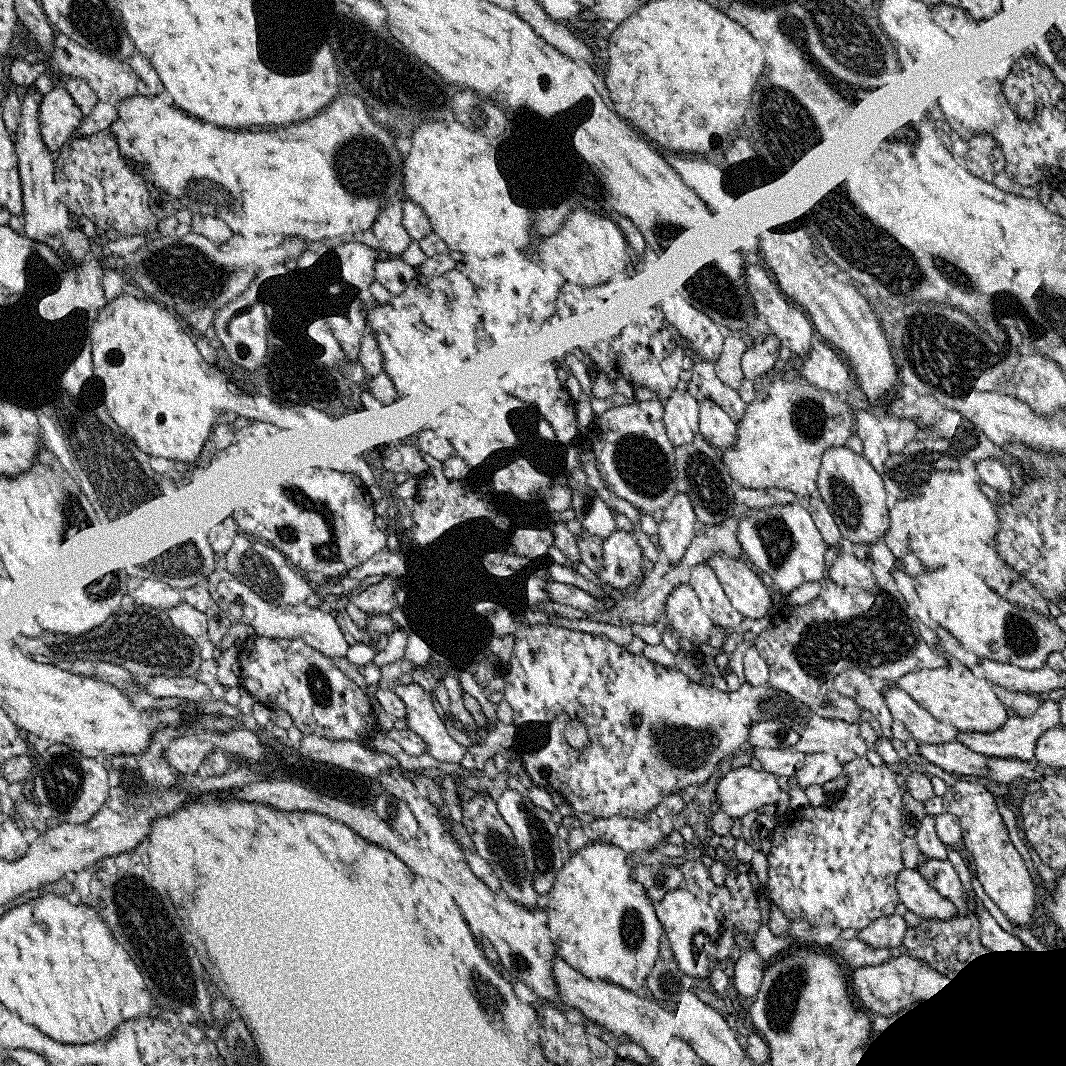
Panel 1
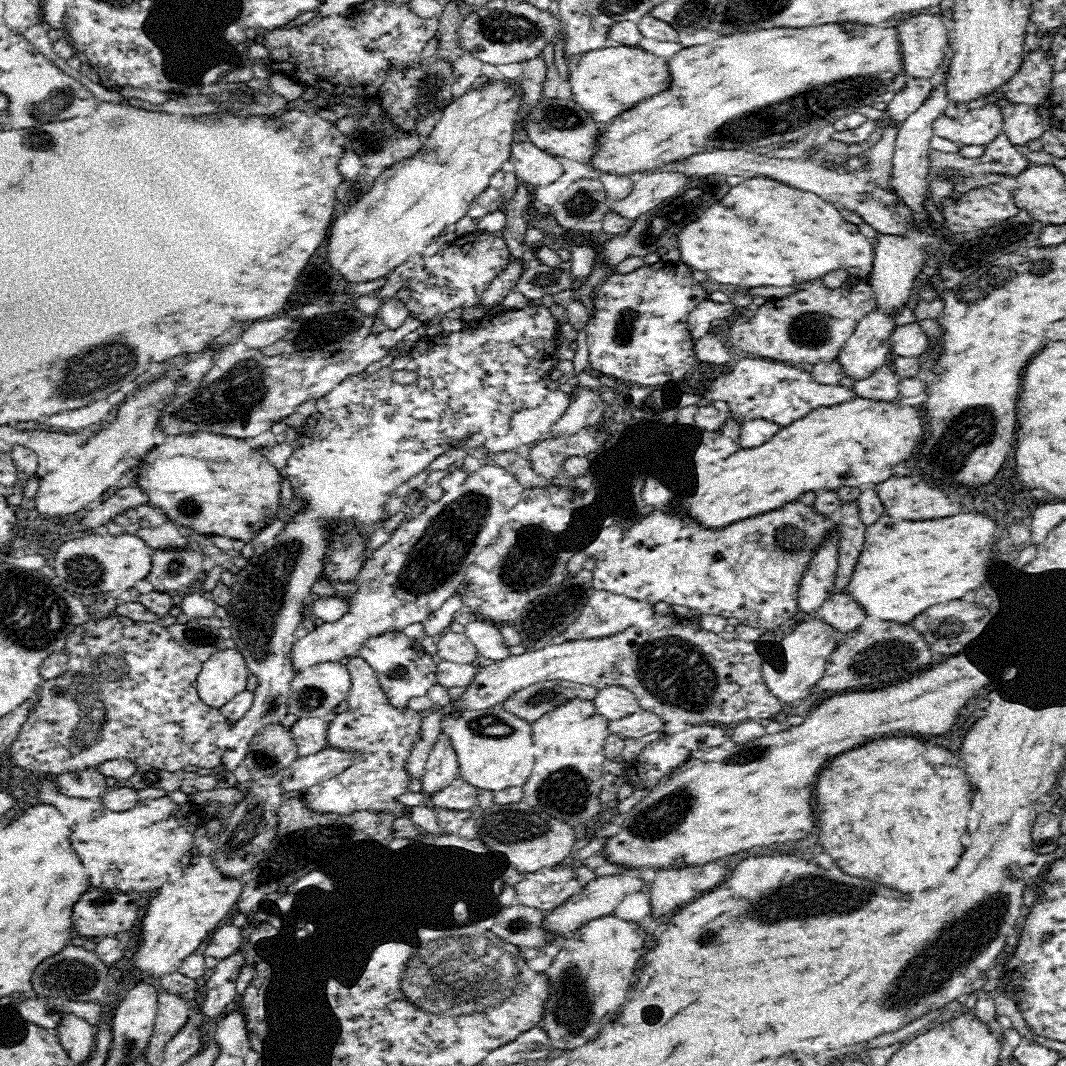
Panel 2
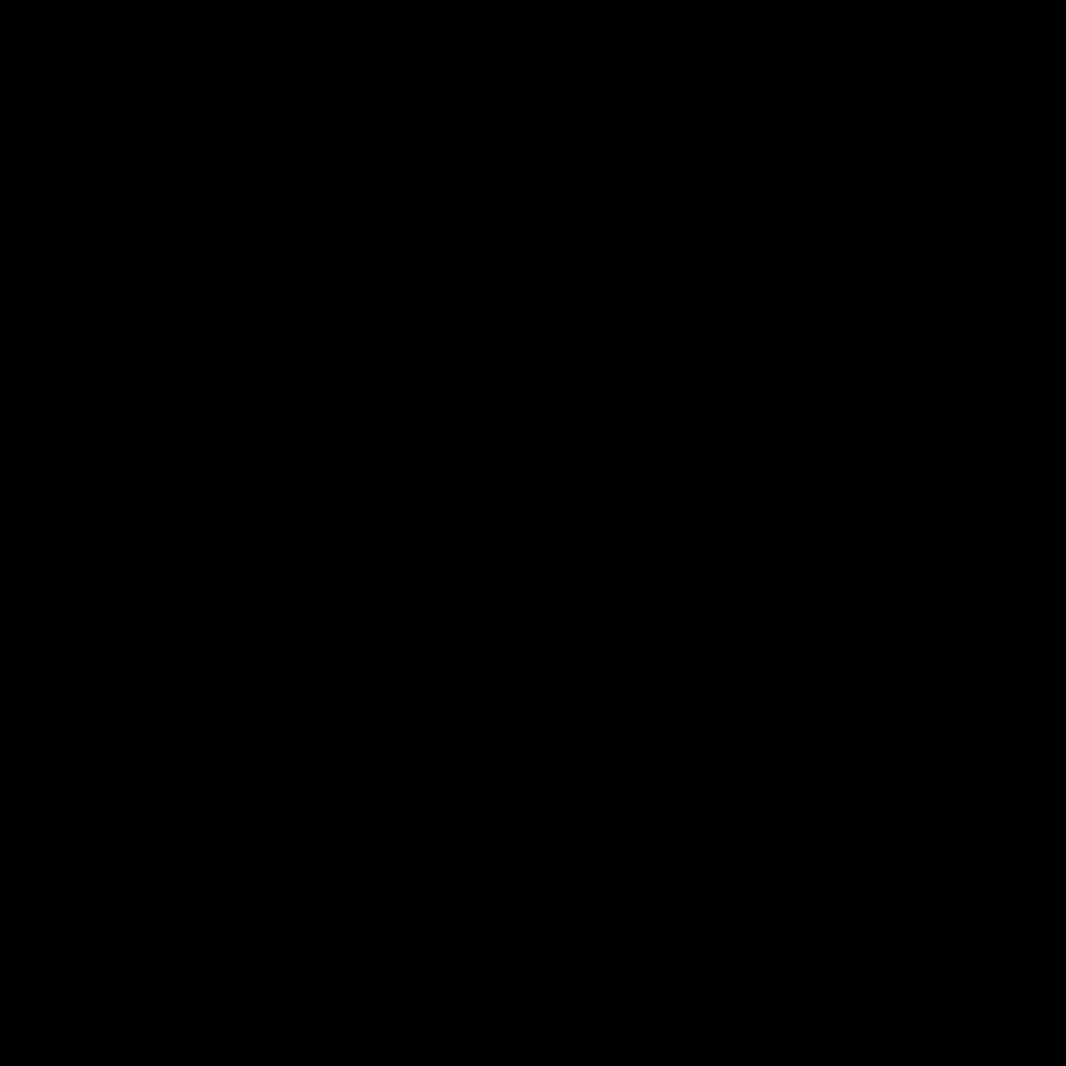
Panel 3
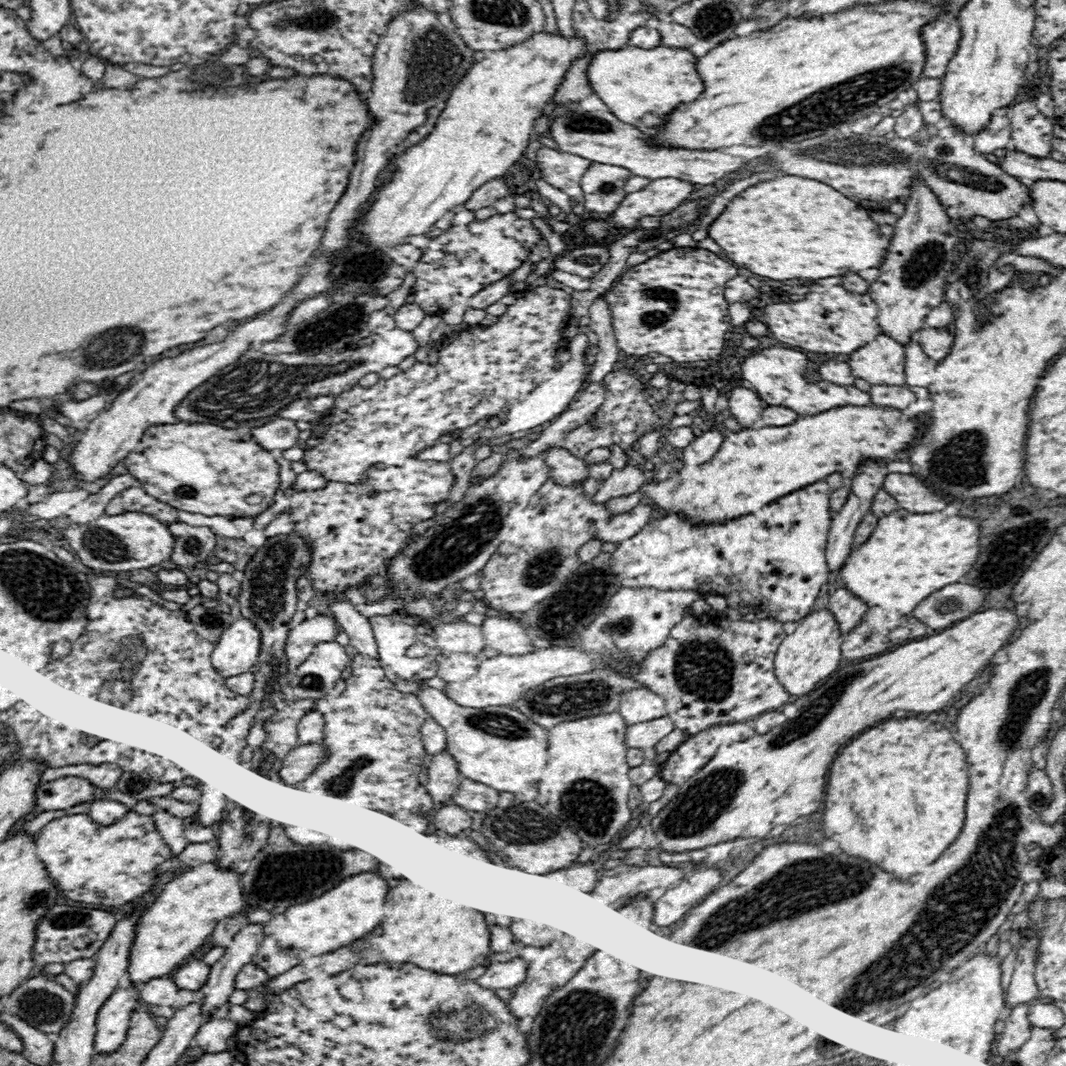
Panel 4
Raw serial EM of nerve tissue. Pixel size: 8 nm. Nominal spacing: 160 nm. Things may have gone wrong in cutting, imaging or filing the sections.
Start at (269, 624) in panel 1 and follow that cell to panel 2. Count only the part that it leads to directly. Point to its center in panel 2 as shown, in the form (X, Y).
(650, 188)

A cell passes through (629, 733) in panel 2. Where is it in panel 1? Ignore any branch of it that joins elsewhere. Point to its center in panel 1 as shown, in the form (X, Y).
(715, 426)

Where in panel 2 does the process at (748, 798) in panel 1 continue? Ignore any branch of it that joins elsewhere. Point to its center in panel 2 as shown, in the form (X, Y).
(224, 677)

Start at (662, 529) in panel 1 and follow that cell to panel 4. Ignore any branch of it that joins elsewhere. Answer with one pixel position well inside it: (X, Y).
(504, 635)

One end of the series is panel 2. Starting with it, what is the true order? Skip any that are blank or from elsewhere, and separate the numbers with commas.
2, 4, 1

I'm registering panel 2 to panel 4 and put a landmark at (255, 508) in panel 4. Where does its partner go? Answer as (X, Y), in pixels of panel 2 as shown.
(250, 521)

